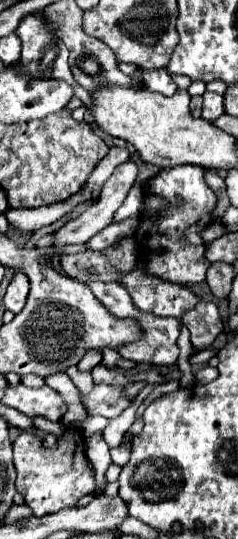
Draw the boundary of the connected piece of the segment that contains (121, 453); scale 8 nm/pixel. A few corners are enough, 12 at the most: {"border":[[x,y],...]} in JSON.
{"border":[[120,444],[110,448],[112,462],[124,466],[128,462],[130,446]]}

